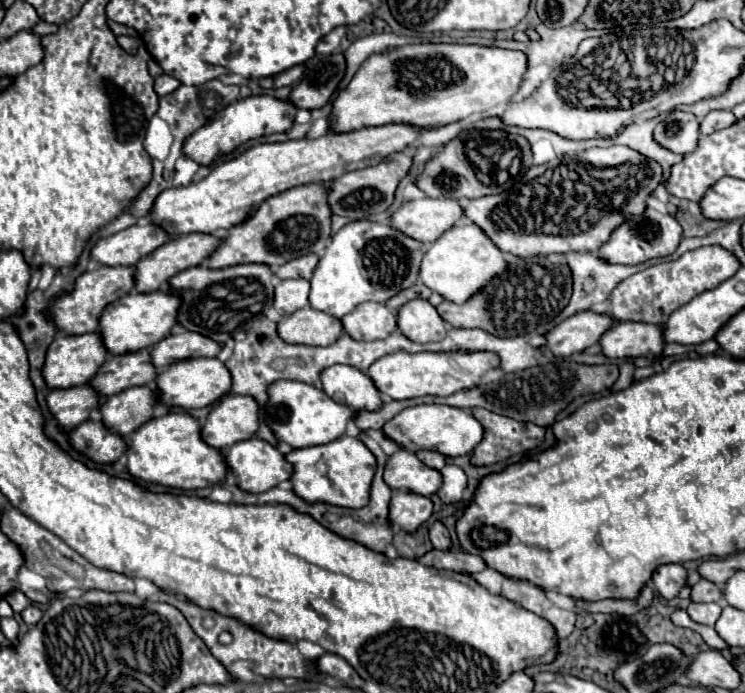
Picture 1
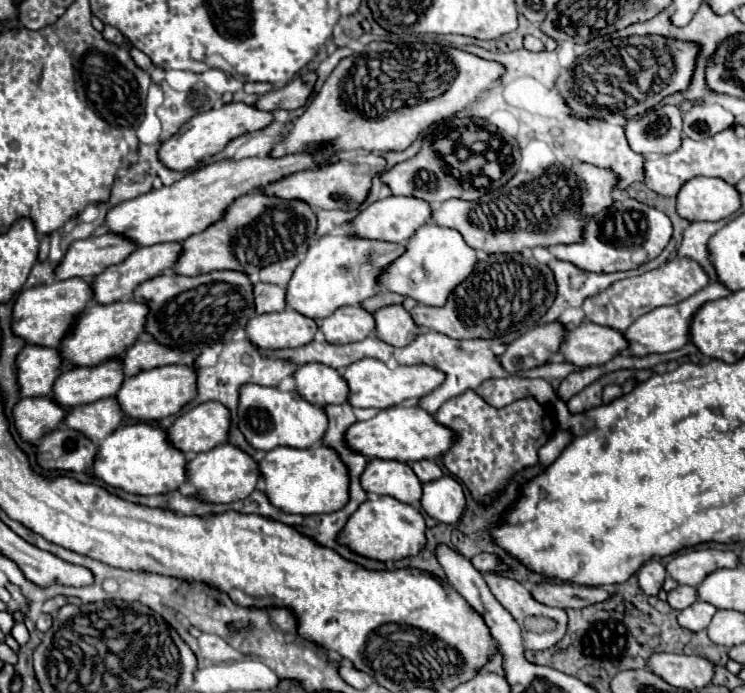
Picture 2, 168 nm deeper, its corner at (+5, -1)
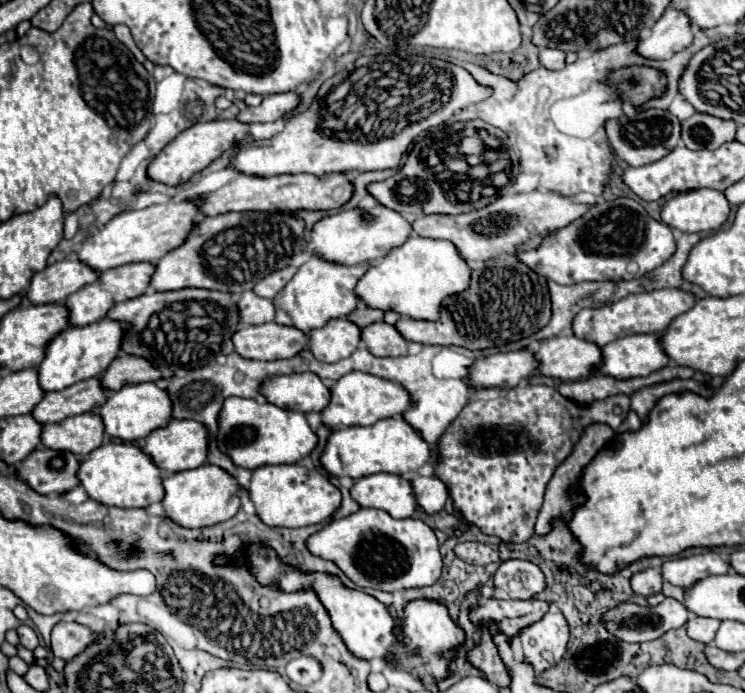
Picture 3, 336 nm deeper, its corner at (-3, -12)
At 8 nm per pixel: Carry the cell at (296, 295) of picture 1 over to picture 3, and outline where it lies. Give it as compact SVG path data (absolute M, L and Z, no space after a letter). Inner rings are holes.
M244 292L240 298L242 324L266 324L276 316L276 306L270 298L256 296L254 292Z

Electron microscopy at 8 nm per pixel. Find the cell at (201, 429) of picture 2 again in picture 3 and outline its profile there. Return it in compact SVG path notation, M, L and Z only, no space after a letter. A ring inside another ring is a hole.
M170 420L166 428L158 428L144 442L142 448L148 456L152 456L154 464L166 474L194 470L208 462L208 430L204 424L196 420Z

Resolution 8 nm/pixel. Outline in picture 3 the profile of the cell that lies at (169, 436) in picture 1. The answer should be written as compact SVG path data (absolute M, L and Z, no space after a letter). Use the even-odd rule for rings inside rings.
M108 442L88 454L80 466L80 482L88 496L118 508L148 508L154 502L164 500L162 472L152 459L134 442Z

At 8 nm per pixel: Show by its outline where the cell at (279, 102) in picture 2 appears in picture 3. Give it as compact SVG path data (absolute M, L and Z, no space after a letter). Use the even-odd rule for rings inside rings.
M296 92L264 96L260 106L242 110L238 114L238 120L246 122L246 124L252 124L252 122L274 122L274 120L284 118L286 114L294 112L298 108L298 104L300 104L300 96Z

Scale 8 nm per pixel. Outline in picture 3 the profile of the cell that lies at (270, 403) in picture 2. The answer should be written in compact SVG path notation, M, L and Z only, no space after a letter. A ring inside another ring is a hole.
M228 398L224 412L220 412L218 446L234 464L242 468L260 468L266 464L294 464L318 446L318 436L310 428L306 414L298 410L284 410L270 402L258 404L248 398Z

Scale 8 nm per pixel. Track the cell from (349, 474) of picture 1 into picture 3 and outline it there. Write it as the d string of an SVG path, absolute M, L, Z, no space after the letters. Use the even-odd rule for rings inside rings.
M276 464L256 468L252 472L252 484L248 494L256 504L256 514L264 520L264 524L284 528L320 524L328 520L342 504L340 490L322 472L298 464Z

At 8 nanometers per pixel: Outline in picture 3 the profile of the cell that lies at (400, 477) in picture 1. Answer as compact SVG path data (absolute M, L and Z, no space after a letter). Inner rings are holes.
M384 472L356 480L352 498L362 508L380 508L392 518L410 518L418 506L412 484L402 476Z

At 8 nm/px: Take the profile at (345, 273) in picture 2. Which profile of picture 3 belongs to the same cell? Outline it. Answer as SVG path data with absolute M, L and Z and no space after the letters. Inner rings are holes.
M312 256L296 276L276 294L276 322L284 326L296 326L302 332L310 332L314 328L322 328L332 318L346 318L352 314L360 302L358 294L354 292L358 280L372 268L372 264L336 264L324 260L322 256Z

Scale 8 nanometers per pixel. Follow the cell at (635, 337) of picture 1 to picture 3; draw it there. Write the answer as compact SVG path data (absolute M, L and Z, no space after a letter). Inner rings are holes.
M558 336L544 340L536 352L536 358L540 360L538 372L544 376L580 380L588 378L602 364L602 350L598 344L576 336Z

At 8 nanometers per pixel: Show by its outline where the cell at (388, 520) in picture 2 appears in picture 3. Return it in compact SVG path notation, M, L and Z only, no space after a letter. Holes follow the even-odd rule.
M360 508L352 516L332 520L308 538L308 550L338 564L356 586L388 592L434 584L442 568L438 540L430 526L416 518L396 520L376 508Z

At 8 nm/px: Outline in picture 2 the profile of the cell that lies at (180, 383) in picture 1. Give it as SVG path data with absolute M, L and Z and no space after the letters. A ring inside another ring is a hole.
M166 365L156 367L132 377L124 377L118 393L114 395L122 413L136 421L152 423L168 415L178 413L188 401L196 397L196 373L190 365Z

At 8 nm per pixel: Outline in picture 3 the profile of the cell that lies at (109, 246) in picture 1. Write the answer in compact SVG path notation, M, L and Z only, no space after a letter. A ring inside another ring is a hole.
M66 258L38 272L26 292L32 304L62 304L80 288L96 282L100 272L88 268L78 258Z

